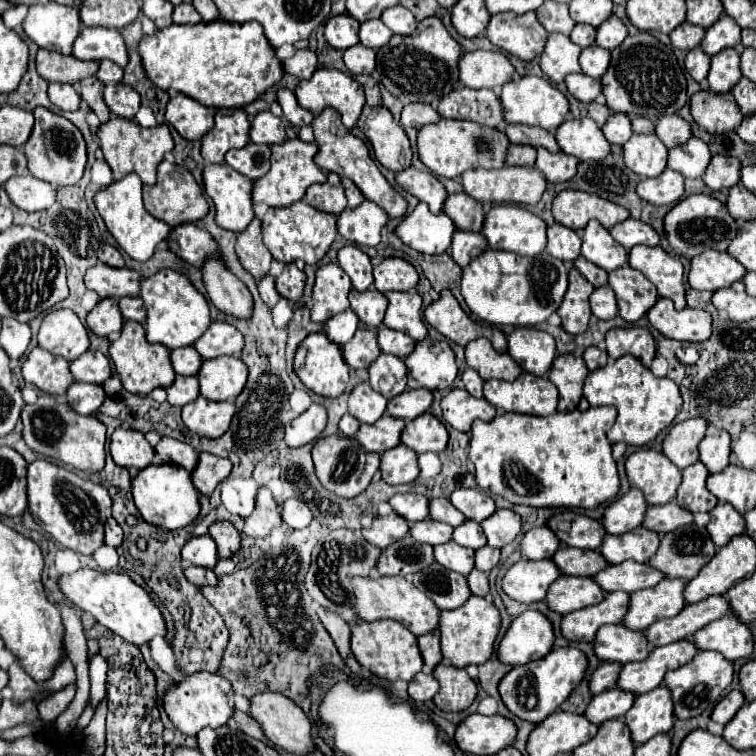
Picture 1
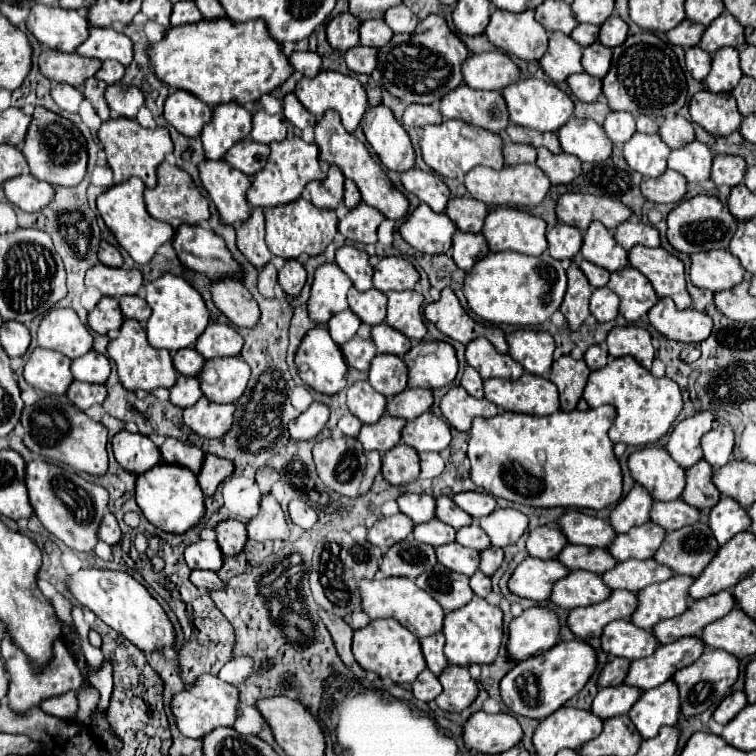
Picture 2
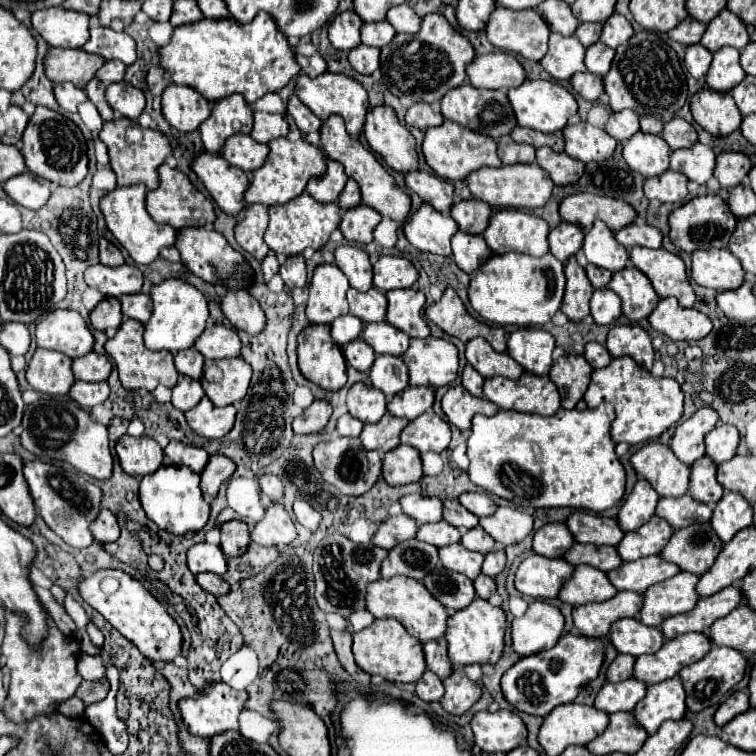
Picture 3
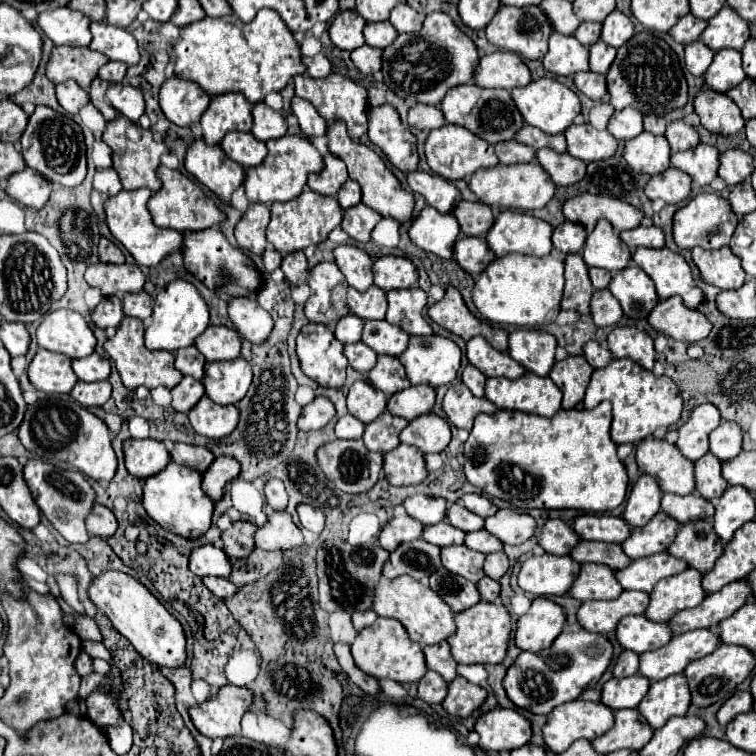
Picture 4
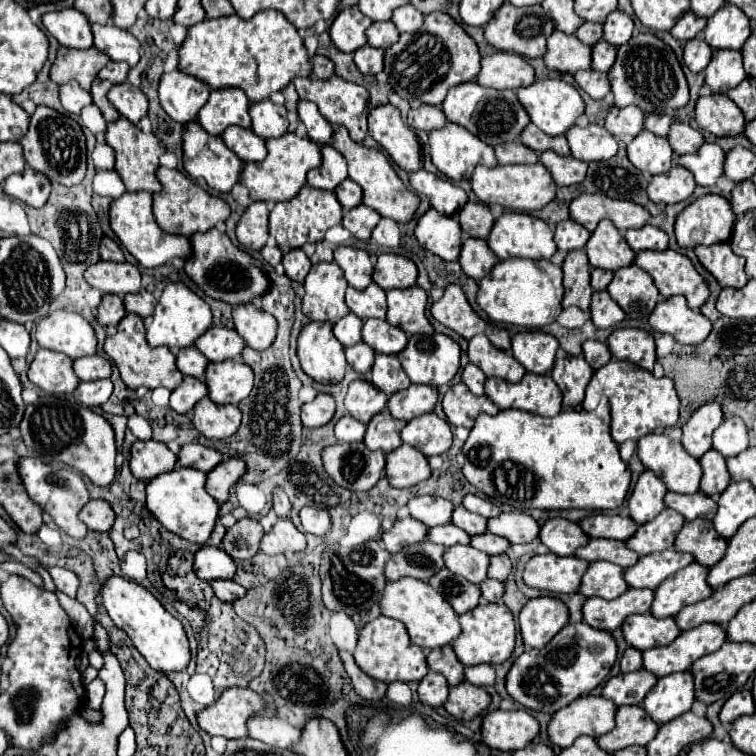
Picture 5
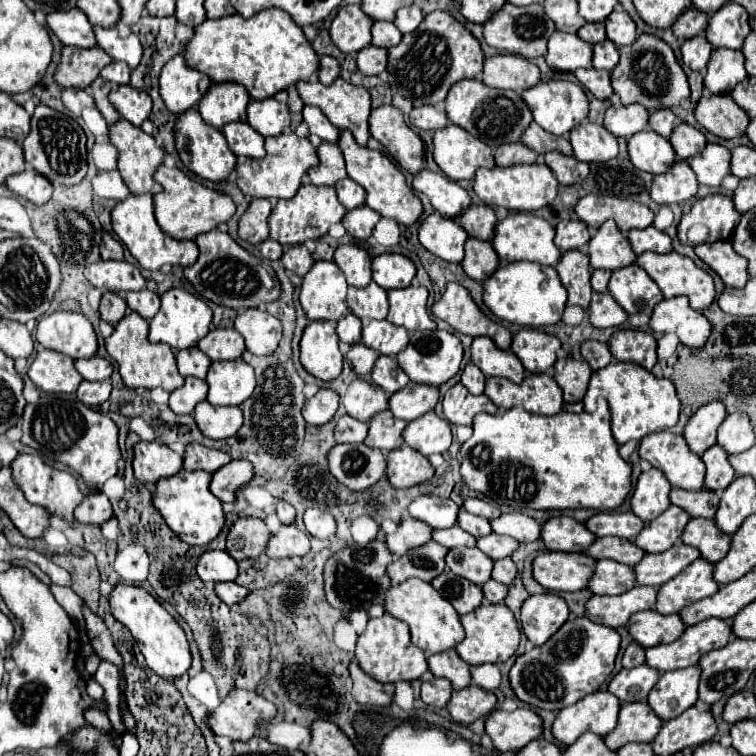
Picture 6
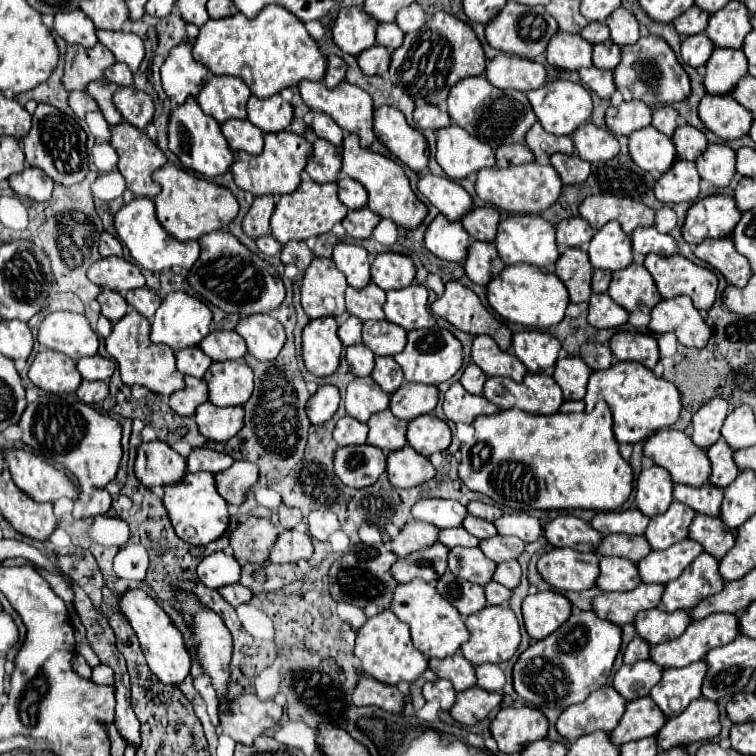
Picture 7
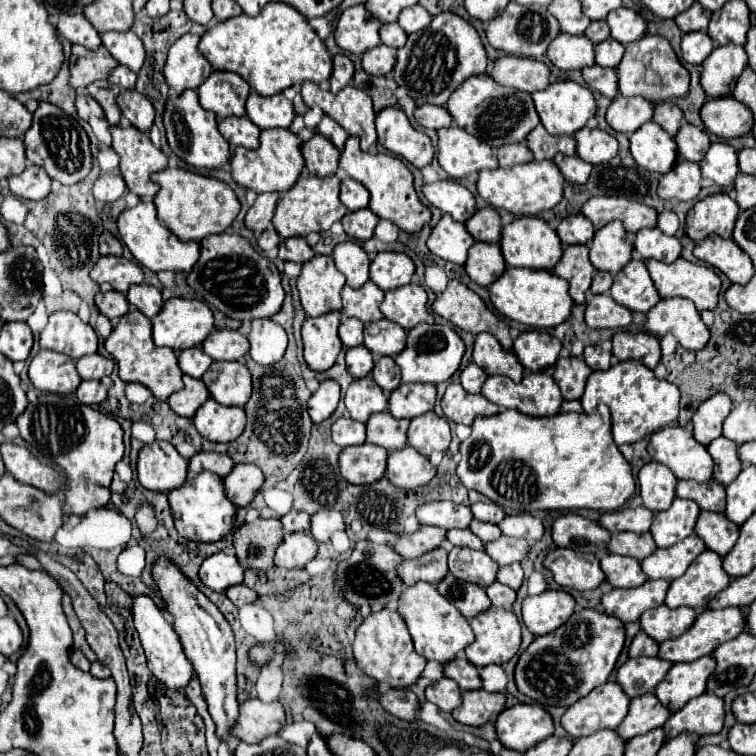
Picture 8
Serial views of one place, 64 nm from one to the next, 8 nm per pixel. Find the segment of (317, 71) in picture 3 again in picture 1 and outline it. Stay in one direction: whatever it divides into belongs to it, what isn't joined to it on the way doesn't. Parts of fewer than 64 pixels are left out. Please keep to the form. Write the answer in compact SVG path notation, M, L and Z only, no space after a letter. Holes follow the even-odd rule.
M296 50L296 54L282 62L286 74L292 74L300 80L308 80L316 70L316 54L312 50Z

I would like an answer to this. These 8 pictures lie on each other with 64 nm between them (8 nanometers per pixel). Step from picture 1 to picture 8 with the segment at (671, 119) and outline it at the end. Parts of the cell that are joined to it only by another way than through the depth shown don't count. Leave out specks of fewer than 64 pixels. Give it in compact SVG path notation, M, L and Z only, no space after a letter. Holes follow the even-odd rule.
M684 124L674 136L674 140L678 144L678 158L690 162L700 162L706 154L706 148L710 148L708 134L692 124Z

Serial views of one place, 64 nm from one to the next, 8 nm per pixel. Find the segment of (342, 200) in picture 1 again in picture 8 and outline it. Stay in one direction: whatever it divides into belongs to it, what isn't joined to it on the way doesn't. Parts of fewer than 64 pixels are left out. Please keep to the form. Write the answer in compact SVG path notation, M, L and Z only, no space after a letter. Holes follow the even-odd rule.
M316 134L312 140L308 140L302 146L302 154L304 154L304 160L306 160L306 168L312 176L326 178L326 176L336 174L340 152L324 136Z

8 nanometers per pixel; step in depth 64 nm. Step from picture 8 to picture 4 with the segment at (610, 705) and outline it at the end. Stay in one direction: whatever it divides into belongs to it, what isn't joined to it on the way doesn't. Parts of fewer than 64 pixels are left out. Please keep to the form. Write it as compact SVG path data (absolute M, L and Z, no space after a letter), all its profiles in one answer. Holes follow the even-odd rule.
M574 700L574 702L566 702L560 704L558 708L554 708L548 714L548 722L542 728L542 736L544 736L544 744L554 752L560 754L564 752L572 742L576 740L594 740L598 736L602 736L606 730L610 730L614 724L614 712L610 708L606 708L600 702L582 702L582 700Z

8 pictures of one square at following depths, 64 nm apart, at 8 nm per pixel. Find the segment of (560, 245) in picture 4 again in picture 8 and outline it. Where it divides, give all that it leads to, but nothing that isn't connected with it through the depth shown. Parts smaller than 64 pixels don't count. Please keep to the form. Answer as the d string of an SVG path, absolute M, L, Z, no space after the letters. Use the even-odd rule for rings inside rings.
M572 214L558 224L556 232L562 244L586 244L594 236L594 226L590 224L590 220L586 220L586 216Z

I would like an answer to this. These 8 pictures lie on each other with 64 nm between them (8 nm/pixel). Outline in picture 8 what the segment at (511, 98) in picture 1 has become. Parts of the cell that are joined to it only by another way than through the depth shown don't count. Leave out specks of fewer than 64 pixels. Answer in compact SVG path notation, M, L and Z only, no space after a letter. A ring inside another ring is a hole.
M564 80L532 94L542 126L554 136L572 136L596 114L596 102L586 86Z

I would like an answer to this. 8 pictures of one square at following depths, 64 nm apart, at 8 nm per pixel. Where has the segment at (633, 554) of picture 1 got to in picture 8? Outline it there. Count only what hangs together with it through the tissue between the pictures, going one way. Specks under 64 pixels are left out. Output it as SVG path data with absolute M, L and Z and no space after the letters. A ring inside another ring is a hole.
M674 500L672 506L664 512L658 512L654 516L654 522L650 526L650 534L658 548L670 548L672 544L684 540L694 532L696 518L700 514L700 508L696 504L690 504L690 500Z

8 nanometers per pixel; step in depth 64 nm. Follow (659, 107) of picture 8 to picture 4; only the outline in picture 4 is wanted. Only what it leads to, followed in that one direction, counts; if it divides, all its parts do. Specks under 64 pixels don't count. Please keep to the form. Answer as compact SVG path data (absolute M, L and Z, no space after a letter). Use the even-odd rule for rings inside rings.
M644 116L644 130L652 134L664 134L666 120L660 116Z

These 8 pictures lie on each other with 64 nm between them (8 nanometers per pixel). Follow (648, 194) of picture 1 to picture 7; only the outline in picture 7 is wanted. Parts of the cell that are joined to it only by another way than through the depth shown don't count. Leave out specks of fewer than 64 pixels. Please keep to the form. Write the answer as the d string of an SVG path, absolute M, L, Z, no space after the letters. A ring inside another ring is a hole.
M676 160L674 166L662 174L654 186L654 196L664 204L690 202L698 198L700 176L694 168L694 162Z

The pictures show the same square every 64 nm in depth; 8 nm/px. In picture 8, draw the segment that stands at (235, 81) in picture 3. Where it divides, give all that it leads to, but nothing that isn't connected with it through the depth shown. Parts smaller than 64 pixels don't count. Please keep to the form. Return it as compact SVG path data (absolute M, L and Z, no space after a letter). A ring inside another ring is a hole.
M278 2L266 4L256 18L240 14L234 16L234 20L224 20L208 28L200 38L198 52L212 64L214 70L240 74L260 96L274 96L284 88L306 80L320 84L328 80L332 60L308 20L298 16L298 12L290 6Z

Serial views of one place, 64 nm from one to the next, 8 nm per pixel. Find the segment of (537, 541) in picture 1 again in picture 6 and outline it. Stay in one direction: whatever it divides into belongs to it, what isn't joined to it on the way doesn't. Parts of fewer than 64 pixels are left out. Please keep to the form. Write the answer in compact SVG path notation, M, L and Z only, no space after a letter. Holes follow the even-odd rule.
M570 516L550 518L542 526L540 538L544 540L546 548L554 552L584 552L596 540L596 536L588 532L584 524Z

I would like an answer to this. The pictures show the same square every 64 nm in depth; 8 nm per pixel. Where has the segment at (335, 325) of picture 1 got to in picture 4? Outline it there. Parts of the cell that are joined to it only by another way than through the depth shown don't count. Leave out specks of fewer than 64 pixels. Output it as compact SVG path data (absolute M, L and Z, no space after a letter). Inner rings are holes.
M348 314L342 320L338 320L338 324L334 328L334 334L336 334L336 338L342 344L352 344L352 342L358 342L360 340L362 326L364 326L364 320L358 320L358 316Z

